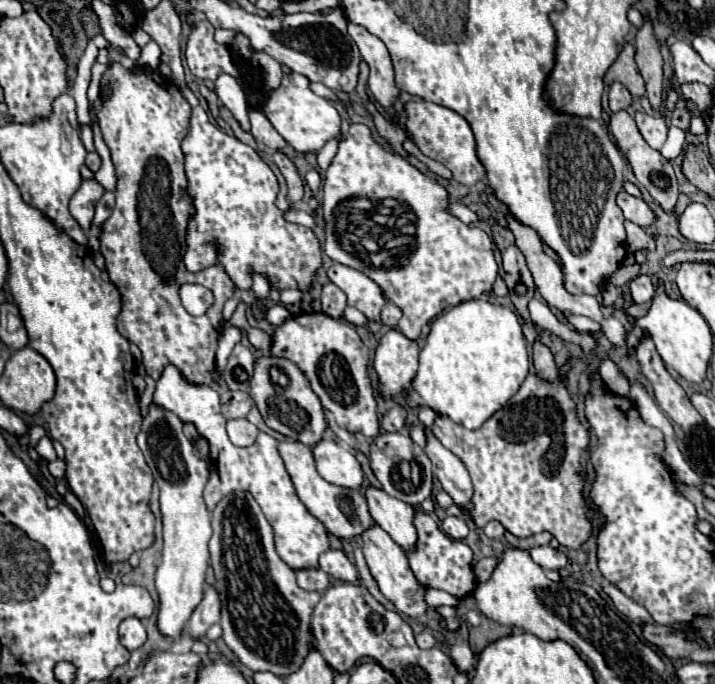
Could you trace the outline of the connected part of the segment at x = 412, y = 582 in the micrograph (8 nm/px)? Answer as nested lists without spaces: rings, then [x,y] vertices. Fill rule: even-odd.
[[[378,525],[368,529],[364,535],[362,535],[362,549],[364,549],[364,555],[366,555],[366,561],[368,561],[368,567],[370,567],[370,573],[372,577],[376,579],[382,595],[394,603],[394,607],[412,617],[412,619],[418,619],[418,617],[424,617],[428,615],[428,605],[424,601],[424,593],[426,589],[418,583],[418,579],[414,577],[412,569],[410,569],[410,563],[406,561],[406,553],[388,537],[388,533],[384,529],[380,529]]]

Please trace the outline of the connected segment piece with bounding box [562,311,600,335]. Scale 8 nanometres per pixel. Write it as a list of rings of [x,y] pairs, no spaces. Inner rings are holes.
[[[562,311],[564,313],[564,317],[568,319],[568,323],[572,323],[574,327],[576,327],[576,331],[584,331],[584,333],[594,333],[594,335],[598,335],[598,331],[600,331],[600,325],[596,323],[596,321],[592,321],[592,319],[588,319],[588,317],[582,317],[582,315],[574,315],[574,313],[570,313],[570,311]]]

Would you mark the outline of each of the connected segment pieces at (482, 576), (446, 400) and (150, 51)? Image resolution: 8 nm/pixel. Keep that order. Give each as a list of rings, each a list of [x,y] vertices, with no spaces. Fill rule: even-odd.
[[[480,559],[480,561],[476,561],[474,567],[472,567],[474,575],[476,575],[476,581],[484,583],[490,577],[490,573],[494,571],[496,563],[498,563],[498,559]]]
[[[484,293],[478,299],[464,301],[454,309],[442,313],[432,325],[420,351],[420,367],[412,381],[412,395],[408,405],[428,405],[440,415],[448,415],[452,421],[462,423],[466,429],[478,429],[492,413],[502,409],[508,399],[518,391],[530,369],[527,342],[522,335],[518,317],[502,305],[490,303]]]
[[[150,41],[142,48],[142,53],[139,60],[136,61],[136,65],[142,68],[150,68],[152,70],[157,68],[157,60],[159,60],[161,50],[154,41]]]

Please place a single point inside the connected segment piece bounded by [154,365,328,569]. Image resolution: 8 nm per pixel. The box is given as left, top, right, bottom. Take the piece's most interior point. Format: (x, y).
(300, 538)

